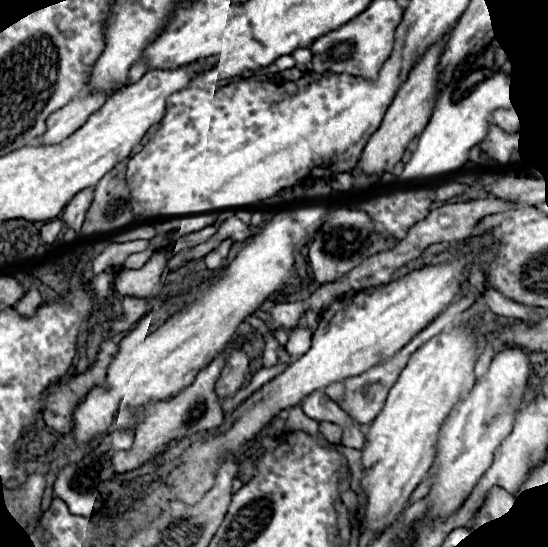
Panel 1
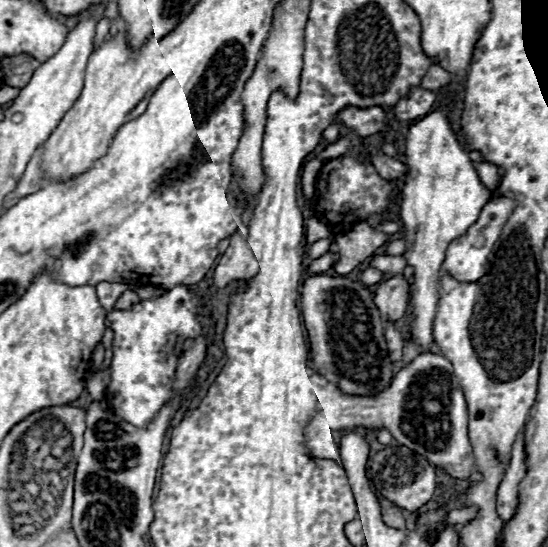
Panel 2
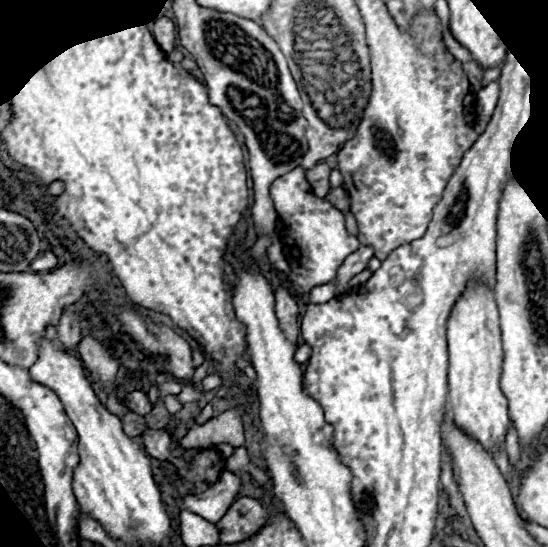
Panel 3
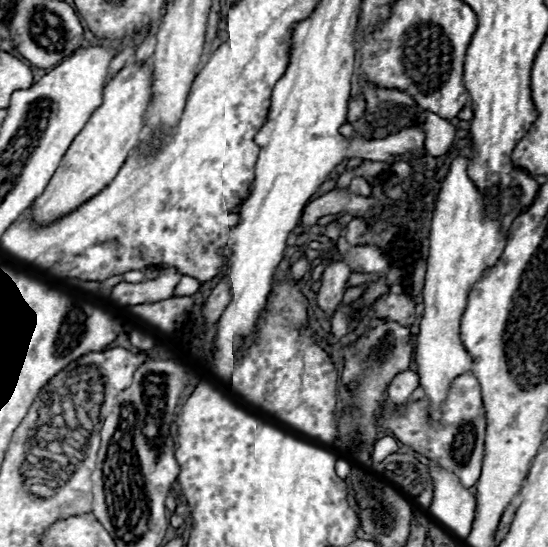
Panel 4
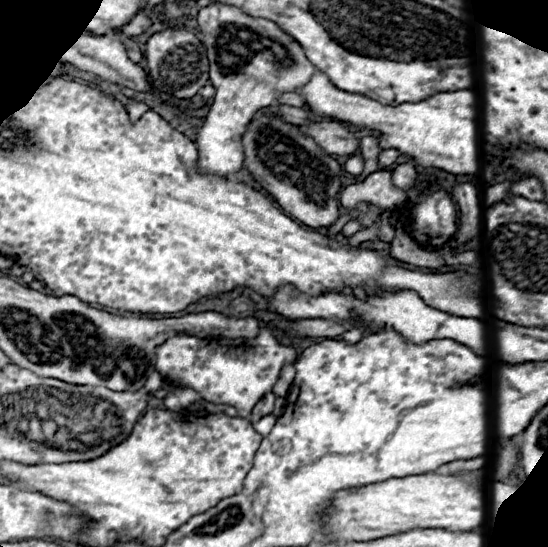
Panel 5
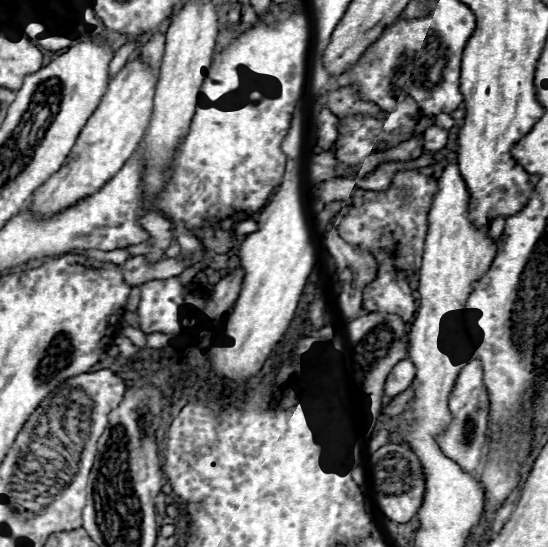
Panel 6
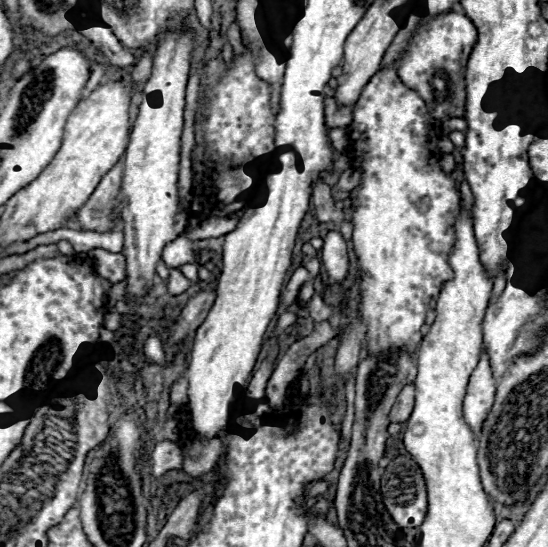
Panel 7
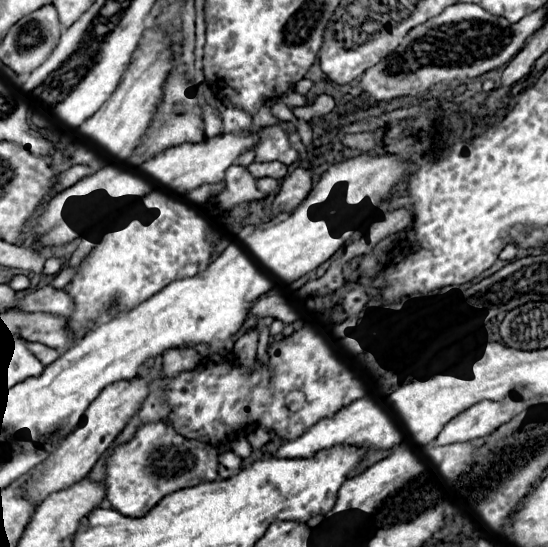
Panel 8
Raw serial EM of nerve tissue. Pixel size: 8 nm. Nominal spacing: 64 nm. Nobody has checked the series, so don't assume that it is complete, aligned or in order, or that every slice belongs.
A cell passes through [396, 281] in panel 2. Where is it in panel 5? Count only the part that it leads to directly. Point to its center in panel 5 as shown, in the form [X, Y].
[335, 137]

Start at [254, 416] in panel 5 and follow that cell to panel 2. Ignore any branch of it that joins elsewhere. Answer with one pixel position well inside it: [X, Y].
[129, 299]

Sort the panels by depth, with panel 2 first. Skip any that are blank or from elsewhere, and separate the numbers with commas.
2, 5, 3, 4, 6, 8, 7, 1

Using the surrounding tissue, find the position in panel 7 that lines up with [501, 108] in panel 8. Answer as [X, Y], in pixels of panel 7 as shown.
[188, 524]

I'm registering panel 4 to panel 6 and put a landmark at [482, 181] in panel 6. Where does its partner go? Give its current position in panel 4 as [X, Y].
[487, 183]

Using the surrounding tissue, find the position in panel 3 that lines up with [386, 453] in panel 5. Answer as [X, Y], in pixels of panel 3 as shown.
[421, 377]

